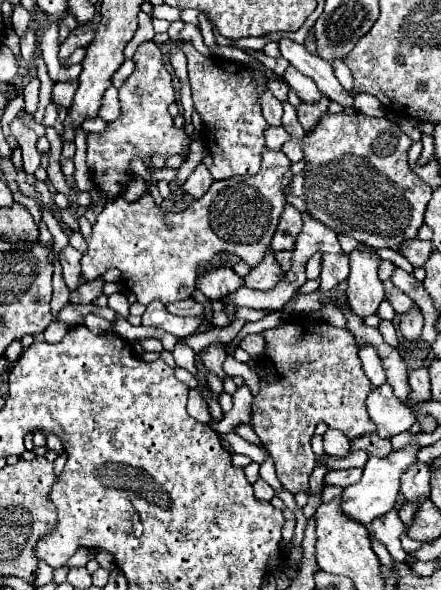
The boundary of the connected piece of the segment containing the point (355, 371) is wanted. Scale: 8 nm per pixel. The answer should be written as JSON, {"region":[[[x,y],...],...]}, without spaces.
{"region":[[[296,319],[286,321],[274,329],[262,331],[266,337],[266,363],[270,367],[268,379],[260,379],[260,393],[252,403],[252,429],[264,441],[264,447],[274,459],[276,475],[286,491],[296,493],[300,489],[308,491],[308,475],[314,469],[314,453],[310,447],[310,439],[314,435],[316,423],[324,421],[328,427],[340,429],[350,441],[358,435],[374,433],[376,425],[372,425],[366,413],[366,395],[370,389],[370,379],[362,371],[362,363],[358,359],[358,345],[348,329],[338,329],[328,325],[326,321],[312,319]]]}

